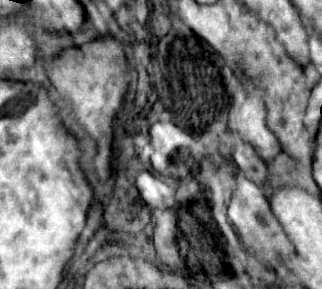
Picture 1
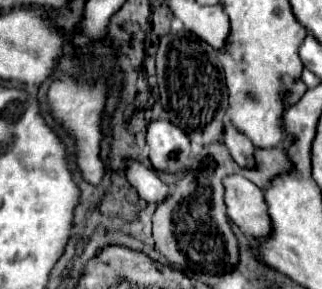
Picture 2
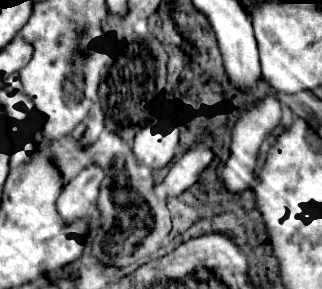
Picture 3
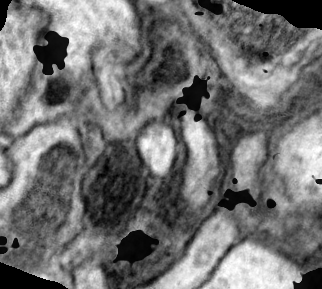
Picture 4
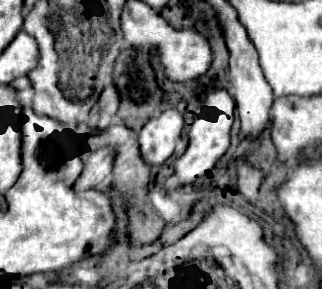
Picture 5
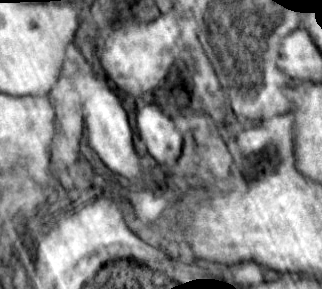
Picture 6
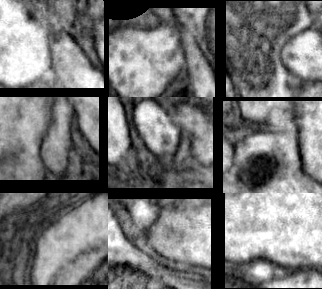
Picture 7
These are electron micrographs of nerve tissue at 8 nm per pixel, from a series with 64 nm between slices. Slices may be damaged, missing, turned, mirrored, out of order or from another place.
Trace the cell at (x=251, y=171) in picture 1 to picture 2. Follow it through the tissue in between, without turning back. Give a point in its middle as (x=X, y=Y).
(x=242, y=150)

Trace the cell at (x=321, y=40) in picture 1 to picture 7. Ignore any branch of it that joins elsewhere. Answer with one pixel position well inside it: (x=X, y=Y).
(x=307, y=58)

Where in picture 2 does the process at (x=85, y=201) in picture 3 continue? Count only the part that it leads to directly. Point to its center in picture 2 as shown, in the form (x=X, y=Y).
(x=246, y=204)

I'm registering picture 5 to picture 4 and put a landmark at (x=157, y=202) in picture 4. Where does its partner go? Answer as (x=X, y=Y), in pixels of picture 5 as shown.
(x=180, y=90)

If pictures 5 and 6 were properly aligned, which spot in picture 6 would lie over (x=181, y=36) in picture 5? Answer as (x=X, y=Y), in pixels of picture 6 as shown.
(x=140, y=36)

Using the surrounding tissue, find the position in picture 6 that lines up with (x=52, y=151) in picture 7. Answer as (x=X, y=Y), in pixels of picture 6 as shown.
(x=61, y=164)

